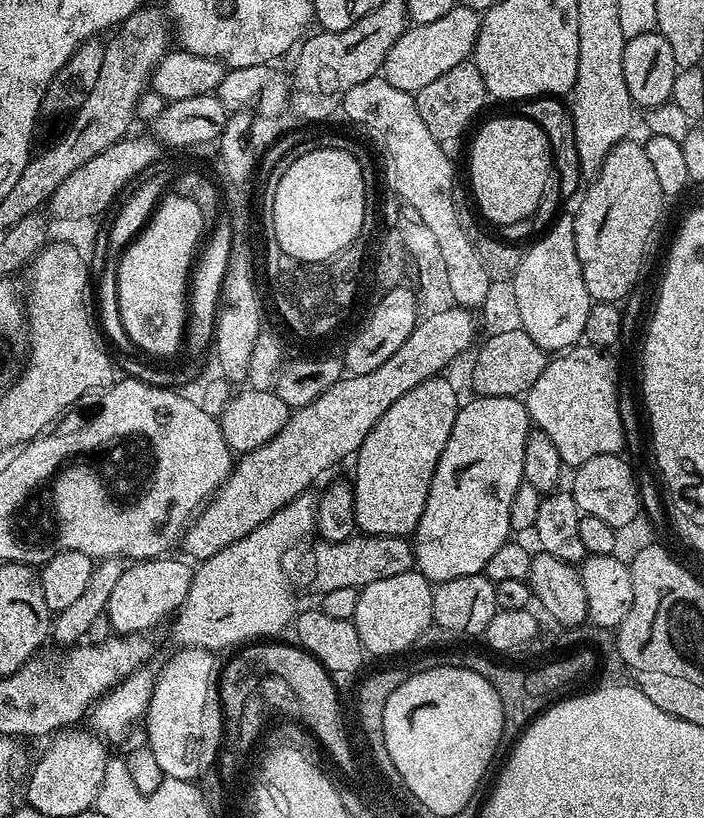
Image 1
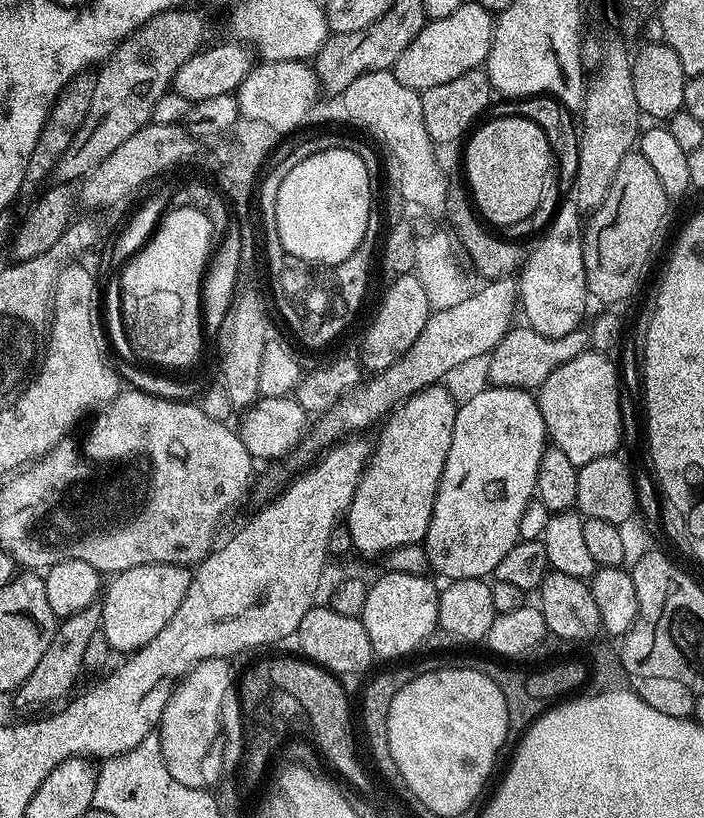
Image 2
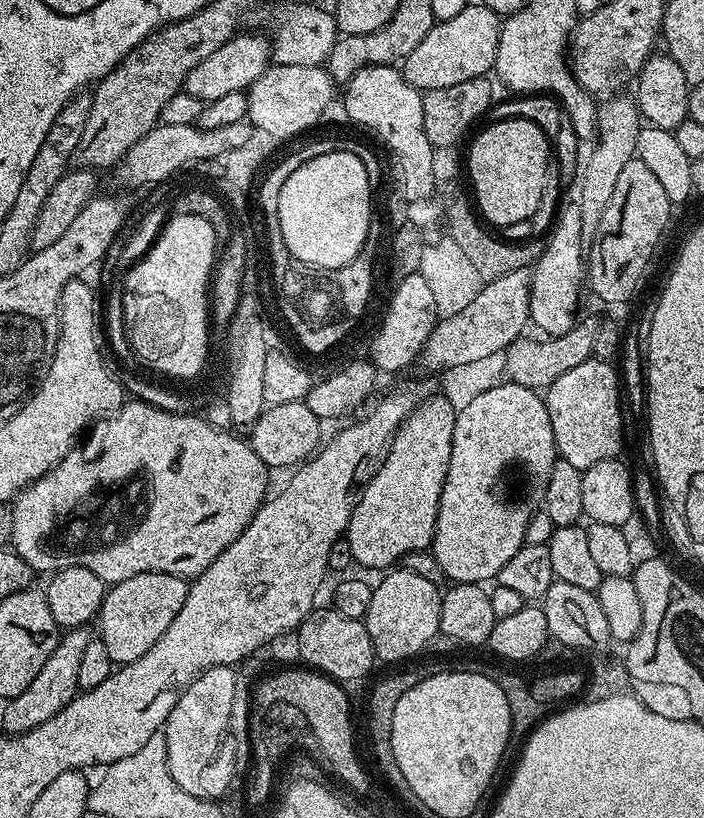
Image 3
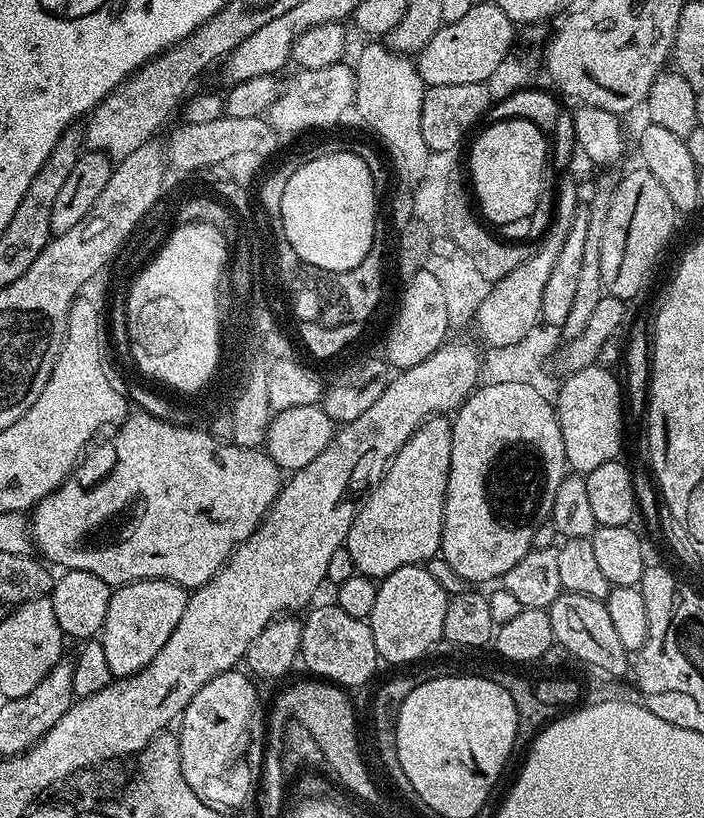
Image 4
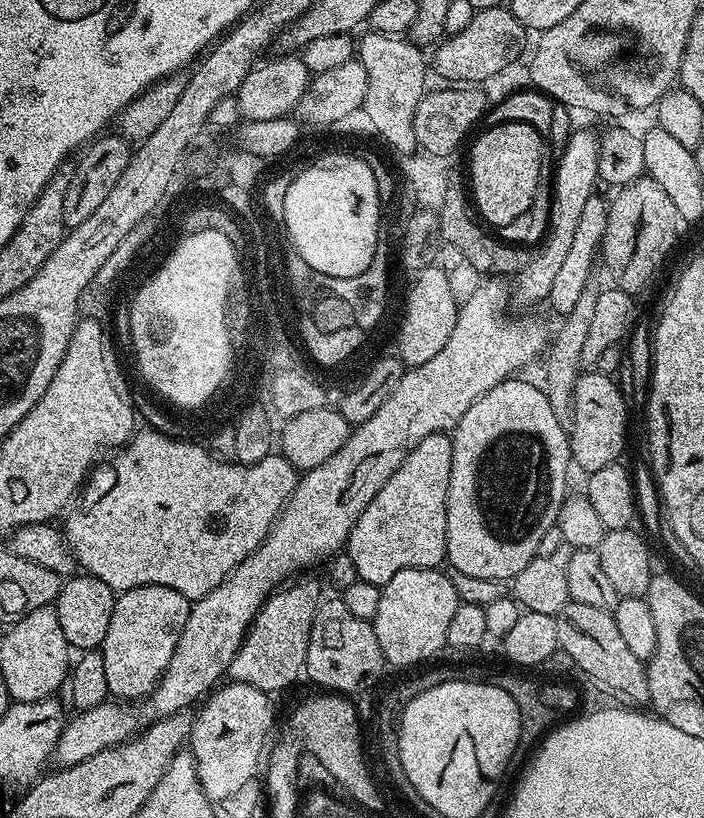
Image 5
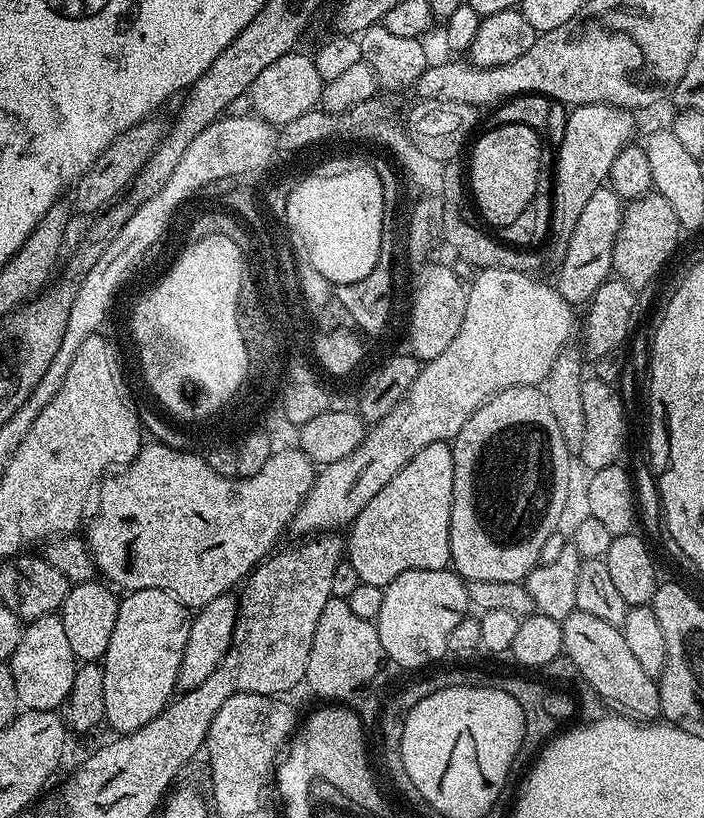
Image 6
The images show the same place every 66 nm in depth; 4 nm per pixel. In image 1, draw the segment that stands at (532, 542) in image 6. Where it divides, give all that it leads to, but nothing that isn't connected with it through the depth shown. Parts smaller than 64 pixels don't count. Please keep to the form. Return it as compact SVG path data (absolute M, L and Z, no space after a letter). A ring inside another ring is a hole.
M476 396L467 404L461 404L460 412L454 418L454 430L450 430L450 438L446 438L446 450L442 450L430 482L426 510L422 510L422 518L418 518L418 526L411 537L416 555L415 571L421 572L433 585L450 578L481 575L490 558L494 558L513 535L510 508L520 484L524 483L523 462L529 431L528 405L523 399Z

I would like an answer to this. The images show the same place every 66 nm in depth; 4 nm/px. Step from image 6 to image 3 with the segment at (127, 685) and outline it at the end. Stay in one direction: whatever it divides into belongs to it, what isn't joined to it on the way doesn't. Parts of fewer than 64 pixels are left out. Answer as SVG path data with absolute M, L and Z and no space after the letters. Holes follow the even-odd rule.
M147 572L134 574L134 578L126 578L105 591L98 613L98 639L106 642L113 665L123 666L142 658L142 654L146 654L146 650L166 634L166 626L174 622L174 614L178 614L182 602L186 602L188 585L189 581L182 576Z

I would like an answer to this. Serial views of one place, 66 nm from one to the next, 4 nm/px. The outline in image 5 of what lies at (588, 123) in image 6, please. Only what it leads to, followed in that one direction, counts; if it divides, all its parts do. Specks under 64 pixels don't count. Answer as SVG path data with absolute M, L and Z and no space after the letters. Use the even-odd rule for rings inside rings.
M588 128L582 129L581 132L580 129L573 131L559 156L560 161L557 162L556 168L554 167L552 177L552 205L548 211L546 243L539 249L541 252L537 251L528 265L514 277L515 303L517 300L528 308L547 301L550 290L554 286L554 278L559 273L566 259L566 253L570 250L574 234L578 230L582 209L586 207L586 198L590 198L597 191L598 162L600 161L598 136Z

